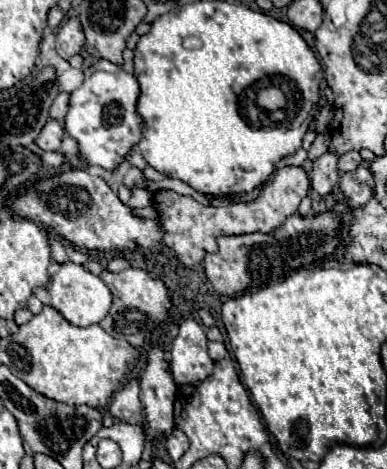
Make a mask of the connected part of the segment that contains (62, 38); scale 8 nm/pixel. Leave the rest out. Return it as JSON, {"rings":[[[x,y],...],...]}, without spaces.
{"rings":[[[68,19],[56,35],[56,51],[62,59],[70,59],[72,55],[80,53],[80,49],[84,47],[84,33],[82,27],[78,23],[78,19]]]}

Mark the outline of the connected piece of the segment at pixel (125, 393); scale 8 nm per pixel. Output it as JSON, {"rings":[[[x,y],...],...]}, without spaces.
{"rings":[[[134,377],[120,391],[114,393],[114,399],[110,401],[110,415],[130,425],[138,425],[142,421],[142,407],[138,395],[140,395],[140,387],[138,387],[138,379]]]}

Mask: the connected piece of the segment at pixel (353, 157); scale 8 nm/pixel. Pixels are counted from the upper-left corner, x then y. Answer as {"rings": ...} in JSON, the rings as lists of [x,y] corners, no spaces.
{"rings":[[[348,151],[348,153],[344,153],[344,155],[338,159],[338,169],[340,169],[340,171],[352,171],[352,169],[360,167],[362,163],[364,163],[364,161],[362,161],[360,153]]]}

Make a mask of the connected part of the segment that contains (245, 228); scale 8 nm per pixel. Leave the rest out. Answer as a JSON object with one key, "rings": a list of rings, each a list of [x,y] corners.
{"rings":[[[302,167],[278,169],[274,181],[266,185],[260,195],[250,203],[232,203],[224,207],[204,207],[192,197],[178,195],[174,191],[154,193],[154,207],[164,231],[164,245],[182,261],[192,267],[204,259],[204,253],[216,251],[216,239],[220,235],[244,235],[244,233],[270,233],[280,227],[290,215],[296,213],[300,201],[308,195],[310,179]]]}

